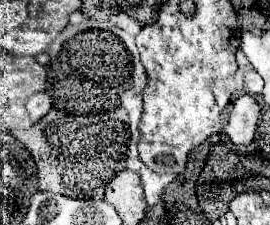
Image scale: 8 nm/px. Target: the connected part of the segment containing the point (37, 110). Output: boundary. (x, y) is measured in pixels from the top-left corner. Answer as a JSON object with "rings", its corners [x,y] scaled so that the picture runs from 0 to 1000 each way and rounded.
{"rings":[[[141,404],[141,413],[111,422],[104,449],[96,449],[96,484],[104,484],[119,538],[156,529],[156,511],[170,511],[185,493],[185,431],[178,431],[178,413],[170,404]]]}

